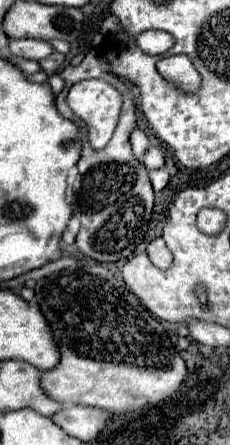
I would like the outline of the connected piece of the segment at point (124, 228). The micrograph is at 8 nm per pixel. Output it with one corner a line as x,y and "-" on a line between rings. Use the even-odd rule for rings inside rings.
97,49
89,51
77,67
65,67
61,71
61,79
65,81
65,87
57,95
57,109
69,121
77,121
77,125
81,127
81,145
83,145
83,153
81,153
81,159
77,163
79,173
77,173
77,179
73,183
73,189
75,189
73,213
81,221
81,229
77,233
75,247
83,255
87,255
95,261
125,259
143,241
147,227
149,227
151,211
153,211
153,187
151,187
151,181
147,175
147,167
135,159
131,145
129,145
129,133
135,127
133,95
129,91
129,87
119,77
109,73
109,63
99,55
-
83,79
105,79
107,83
119,87
119,91
123,95
123,107
121,107
117,129
115,129
109,145
101,151
93,151
93,147
89,147
89,139
85,139
85,135
87,135
85,123
81,123
81,119
77,119
65,103
69,87
77,81
83,81

